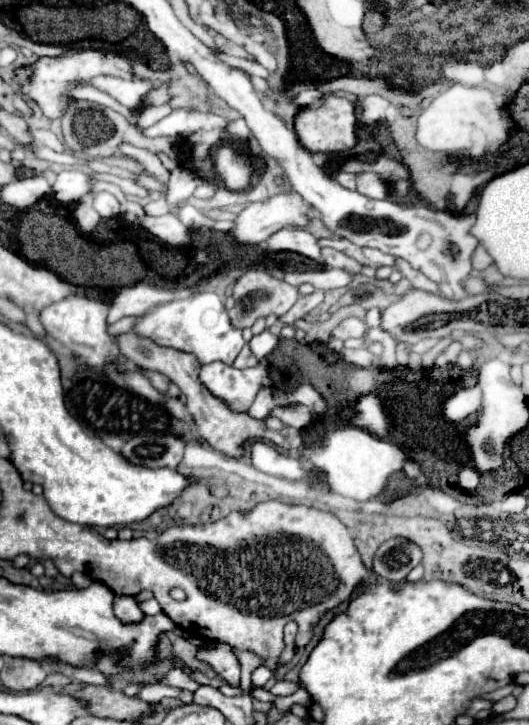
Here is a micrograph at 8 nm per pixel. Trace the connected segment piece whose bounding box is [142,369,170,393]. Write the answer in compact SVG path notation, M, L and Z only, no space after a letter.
M142 369L142 375L146 375L148 379L150 379L150 383L152 383L152 387L156 387L160 393L166 393L168 391L168 385L170 385L170 381L164 377L164 375L160 375L158 371L150 371L150 369Z

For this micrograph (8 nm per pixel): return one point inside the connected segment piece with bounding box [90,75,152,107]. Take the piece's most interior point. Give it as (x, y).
(128, 93)

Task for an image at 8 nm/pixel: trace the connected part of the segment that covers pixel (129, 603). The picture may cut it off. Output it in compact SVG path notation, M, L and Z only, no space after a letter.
M114 595L114 613L124 623L140 621L144 617L144 613L138 609L134 597L128 597L128 595Z

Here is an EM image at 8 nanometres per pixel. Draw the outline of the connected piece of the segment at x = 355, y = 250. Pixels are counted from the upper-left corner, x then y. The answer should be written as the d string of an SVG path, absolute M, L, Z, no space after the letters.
M350 245L346 247L346 253L356 259L358 263L362 265L370 265L370 267L382 267L382 265L388 265L392 267L394 265L394 257L392 255L386 255L378 249L370 249L370 247L356 247L356 245Z

